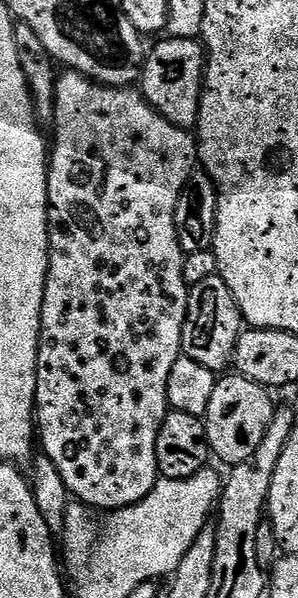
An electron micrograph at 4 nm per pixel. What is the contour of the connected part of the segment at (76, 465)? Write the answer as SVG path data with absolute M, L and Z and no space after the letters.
M65 70L56 80L56 105L54 122L56 121L56 144L50 147L50 162L48 165L48 276L44 286L42 297L42 313L40 314L40 344L38 345L38 357L36 358L36 410L34 412L34 427L38 432L38 443L42 446L42 454L54 463L55 468L61 473L65 481L66 489L73 500L79 501L89 509L97 512L111 513L121 511L135 503L140 503L155 489L158 482L156 470L156 442L158 441L158 429L170 410L168 406L168 382L170 381L170 369L174 369L174 361L182 357L180 342L182 341L182 329L188 312L188 282L184 279L184 250L180 247L178 233L174 225L174 213L178 205L178 197L182 189L188 184L188 178L194 174L194 168L198 163L198 143L185 128L166 121L166 117L159 115L146 100L139 90L132 87L107 87L105 83L98 83L95 79L88 79L77 71Z

